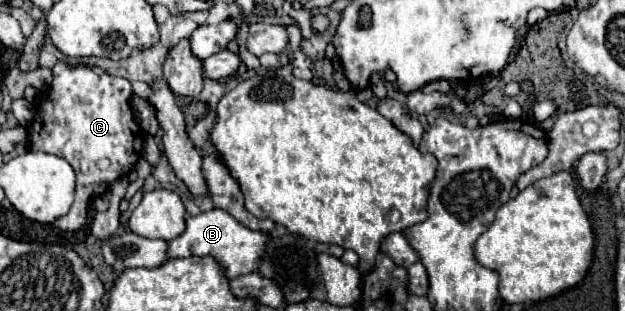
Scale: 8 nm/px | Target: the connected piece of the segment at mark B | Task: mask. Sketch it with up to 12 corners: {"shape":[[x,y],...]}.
{"shape":[[223,209],[187,219],[169,257],[215,257],[229,279],[259,269],[271,233]]}

